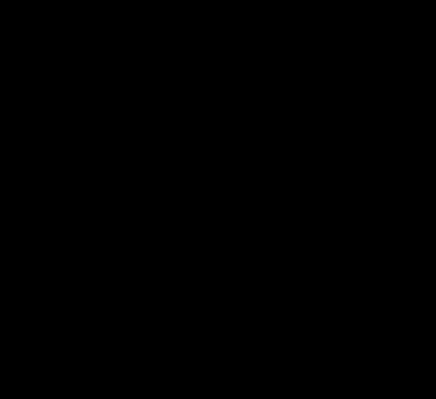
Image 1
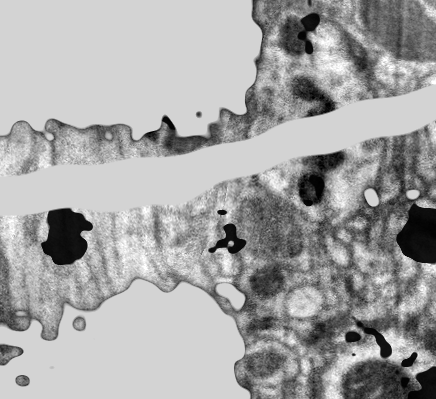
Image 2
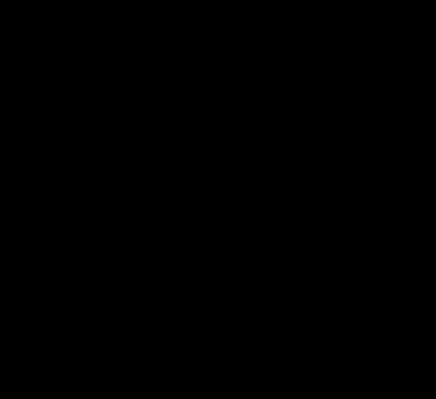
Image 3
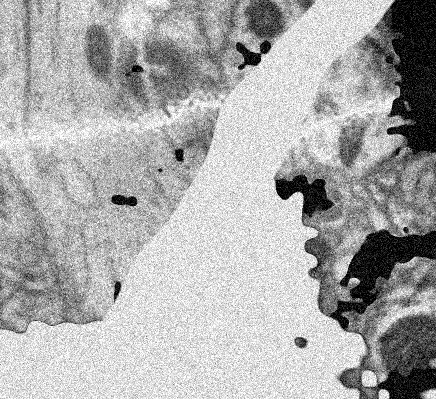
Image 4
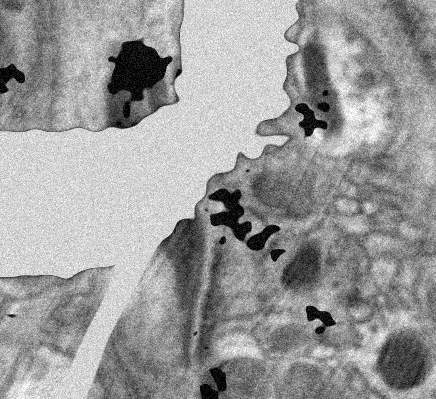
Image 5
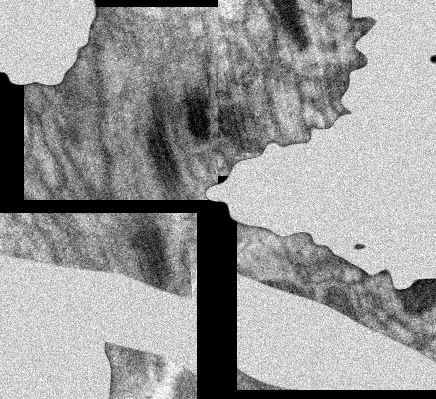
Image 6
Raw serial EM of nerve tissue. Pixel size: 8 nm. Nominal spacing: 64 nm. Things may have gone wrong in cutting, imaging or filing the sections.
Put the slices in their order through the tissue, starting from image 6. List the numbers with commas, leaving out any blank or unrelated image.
6, 5, 4, 2

